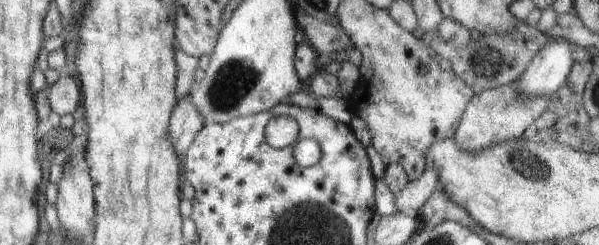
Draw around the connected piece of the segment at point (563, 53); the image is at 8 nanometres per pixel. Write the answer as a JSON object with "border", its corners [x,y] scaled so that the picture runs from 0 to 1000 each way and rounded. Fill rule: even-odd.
{"border":[[[940,151],[918,159],[888,233],[881,278],[866,306],[861,359],[878,392],[927,392],[952,310],[962,253],[955,229],[958,184]]]}

